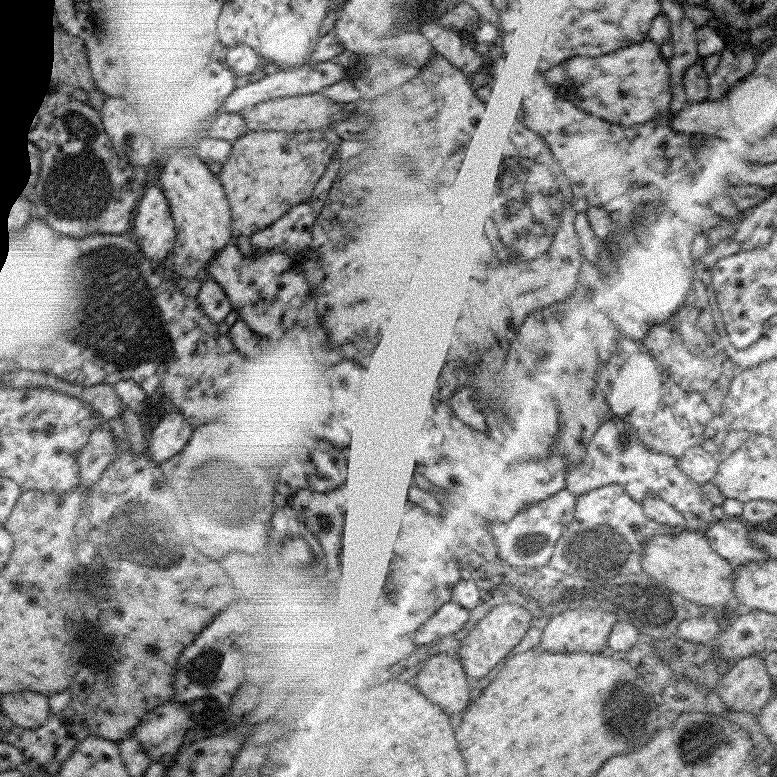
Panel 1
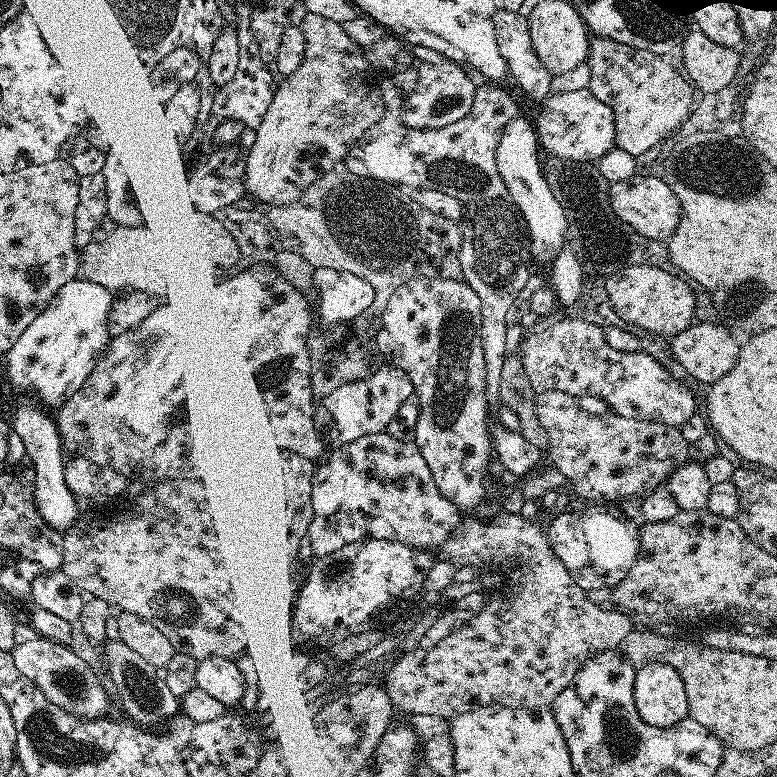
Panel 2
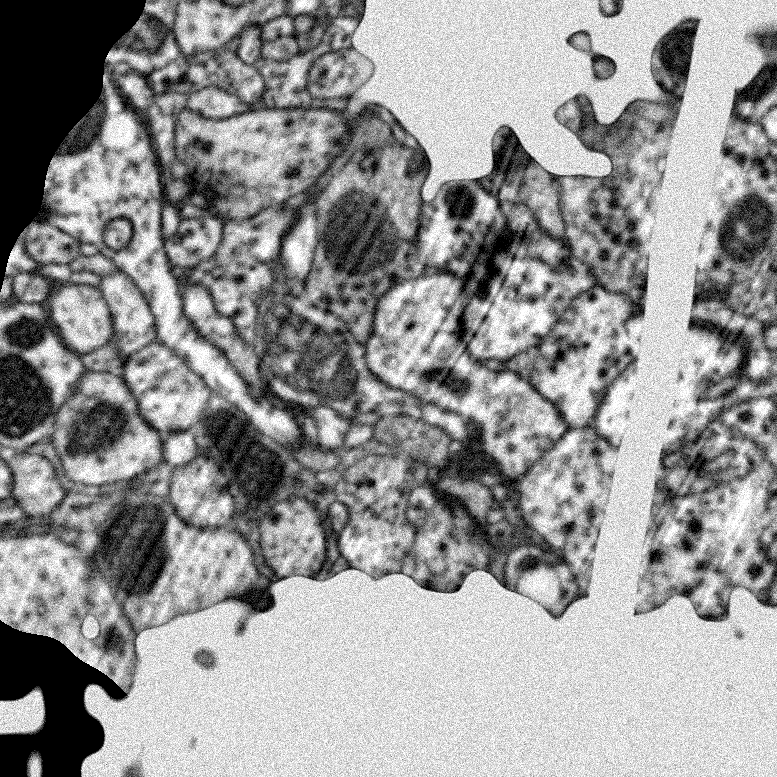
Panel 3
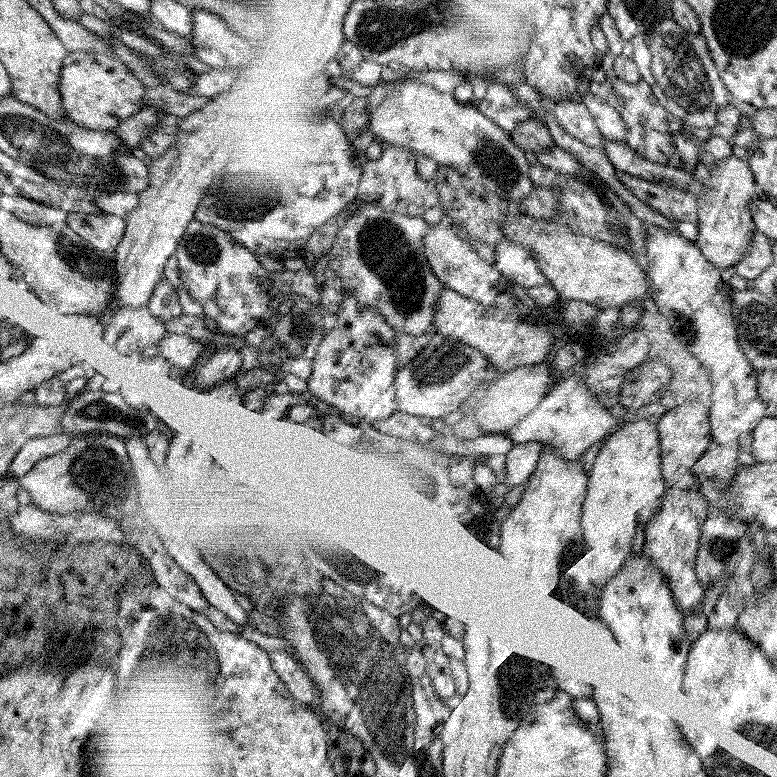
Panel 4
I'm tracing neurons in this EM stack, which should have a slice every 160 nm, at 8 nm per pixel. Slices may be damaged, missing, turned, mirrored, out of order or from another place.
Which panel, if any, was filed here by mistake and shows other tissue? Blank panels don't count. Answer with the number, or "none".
4

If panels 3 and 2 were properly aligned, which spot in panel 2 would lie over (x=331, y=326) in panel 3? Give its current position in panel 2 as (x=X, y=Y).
(x=457, y=245)

